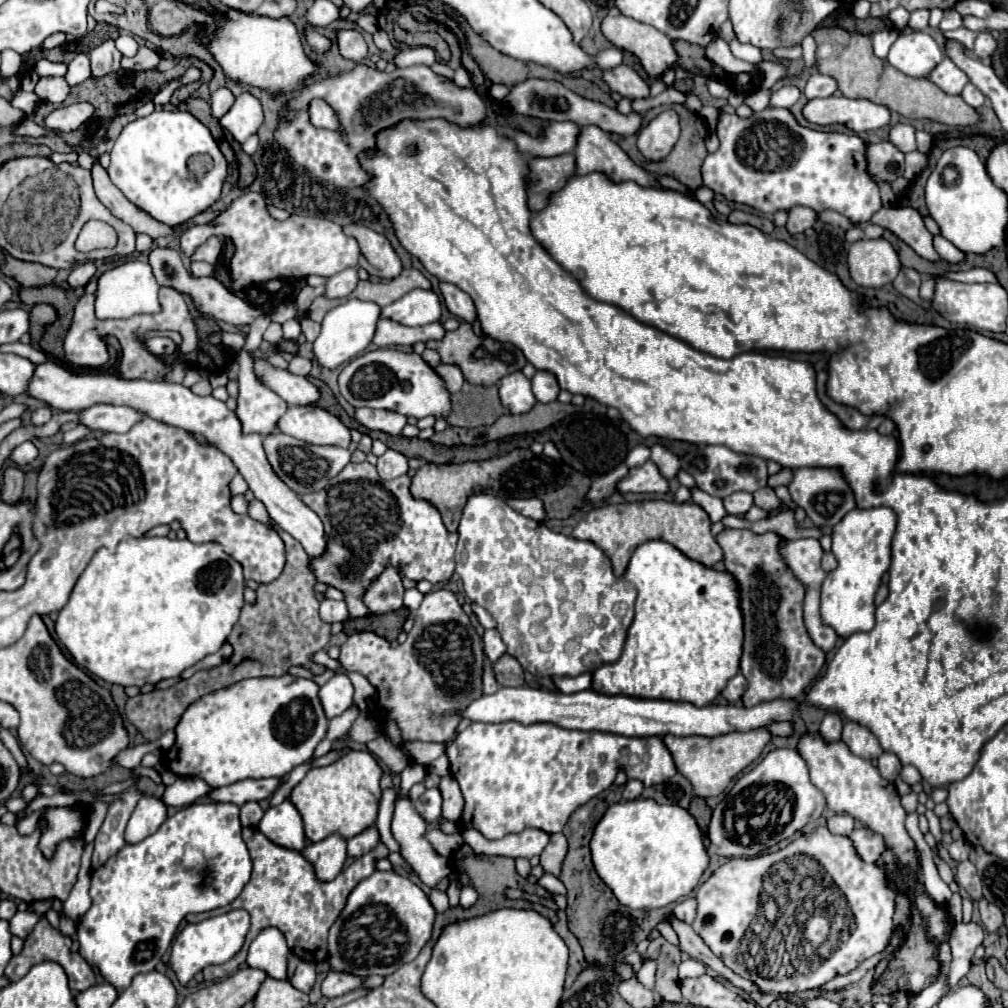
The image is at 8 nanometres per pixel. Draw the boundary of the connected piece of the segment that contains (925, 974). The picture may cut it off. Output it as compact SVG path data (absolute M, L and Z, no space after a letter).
M915 909L911 915L911 927L907 931L905 943L895 951L889 969L883 973L881 981L877 985L873 985L873 995L881 997L881 995L889 995L891 991L921 991L927 985L935 983L937 977L941 975L941 963L937 959L937 943L933 939L929 939L927 935L927 923L925 919L919 915L919 911Z

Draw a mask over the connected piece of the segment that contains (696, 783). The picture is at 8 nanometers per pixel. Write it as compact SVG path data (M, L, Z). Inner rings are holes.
M735 731L727 735L717 735L717 737L675 737L675 735L665 735L663 743L669 749L677 771L691 781L695 795L699 797L715 797L727 789L731 779L739 775L749 763L753 763L763 747L769 743L771 733L769 731Z

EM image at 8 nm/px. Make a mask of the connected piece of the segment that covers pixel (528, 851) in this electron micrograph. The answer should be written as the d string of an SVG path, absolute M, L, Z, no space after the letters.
M527 827L521 833L511 833L499 841L487 841L479 831L473 829L461 831L461 835L477 855L503 855L513 859L515 857L531 859L533 855L541 855L541 851L549 841L549 833L533 827Z

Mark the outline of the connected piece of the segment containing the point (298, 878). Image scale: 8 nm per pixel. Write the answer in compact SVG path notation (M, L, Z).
M243 827L243 841L251 853L253 873L251 873L249 883L241 891L241 895L231 905L227 905L227 909L243 907L251 915L251 929L247 933L243 949L233 959L229 959L227 963L209 965L203 969L205 981L215 981L215 979L227 977L233 971L237 971L245 963L249 943L265 927L277 927L285 935L285 939L289 939L289 949L299 959L311 961L311 963L325 961L329 957L329 949L327 949L329 929L337 921L341 911L345 909L347 897L351 895L351 891L355 889L359 881L363 881L375 871L375 859L387 857L389 853L387 847L381 843L371 853L355 859L333 881L319 881L315 867L303 857L301 851L279 849L279 845L267 841L267 837L263 837L263 833L259 833L259 829L253 829L253 827Z

